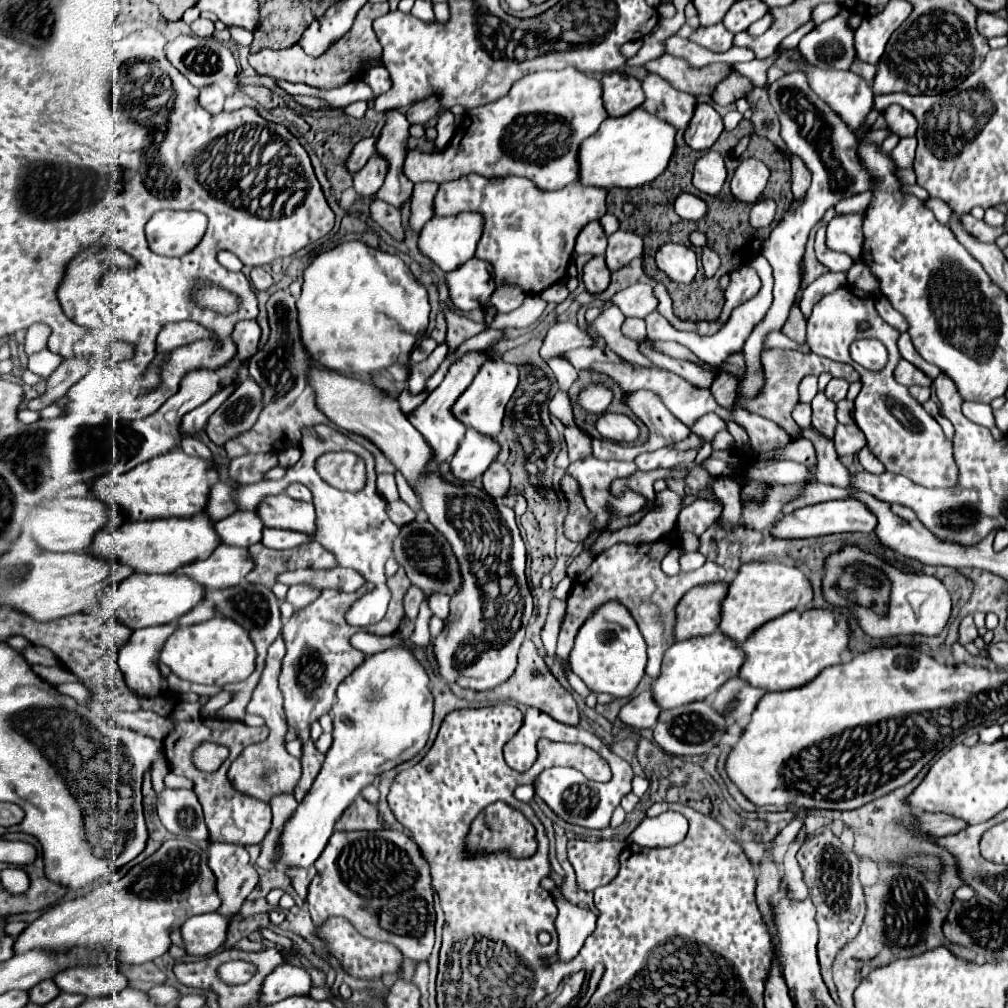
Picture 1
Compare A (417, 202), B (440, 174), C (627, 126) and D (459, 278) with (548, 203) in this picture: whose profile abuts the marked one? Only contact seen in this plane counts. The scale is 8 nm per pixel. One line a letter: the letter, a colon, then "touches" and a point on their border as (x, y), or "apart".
A: touches (432, 201)
B: touches (508, 176)
C: touches (592, 185)
D: touches (491, 268)

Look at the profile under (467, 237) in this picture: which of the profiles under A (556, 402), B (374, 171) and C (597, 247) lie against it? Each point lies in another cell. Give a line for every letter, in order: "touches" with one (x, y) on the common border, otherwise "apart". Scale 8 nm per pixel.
A: apart
B: apart
C: apart

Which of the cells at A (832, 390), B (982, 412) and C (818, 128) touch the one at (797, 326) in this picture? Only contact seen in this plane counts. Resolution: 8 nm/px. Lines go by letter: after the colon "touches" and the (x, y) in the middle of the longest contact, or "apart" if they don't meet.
A: apart
B: apart
C: touches (787, 315)

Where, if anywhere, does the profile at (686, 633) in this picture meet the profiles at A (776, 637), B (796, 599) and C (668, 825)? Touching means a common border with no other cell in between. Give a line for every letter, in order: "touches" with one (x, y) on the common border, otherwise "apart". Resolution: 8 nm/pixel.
A: apart
B: touches (719, 607)
C: apart

